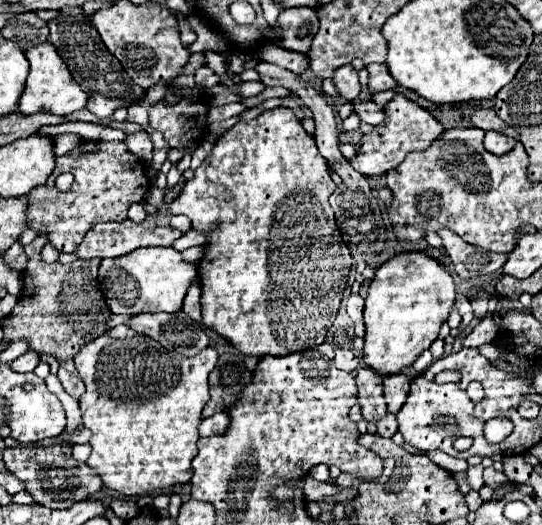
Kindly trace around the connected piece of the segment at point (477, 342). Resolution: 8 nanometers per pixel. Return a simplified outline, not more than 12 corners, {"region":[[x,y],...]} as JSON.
{"region":[[489,297],[486,317],[466,336],[464,347],[492,343],[499,328],[498,299]]}

